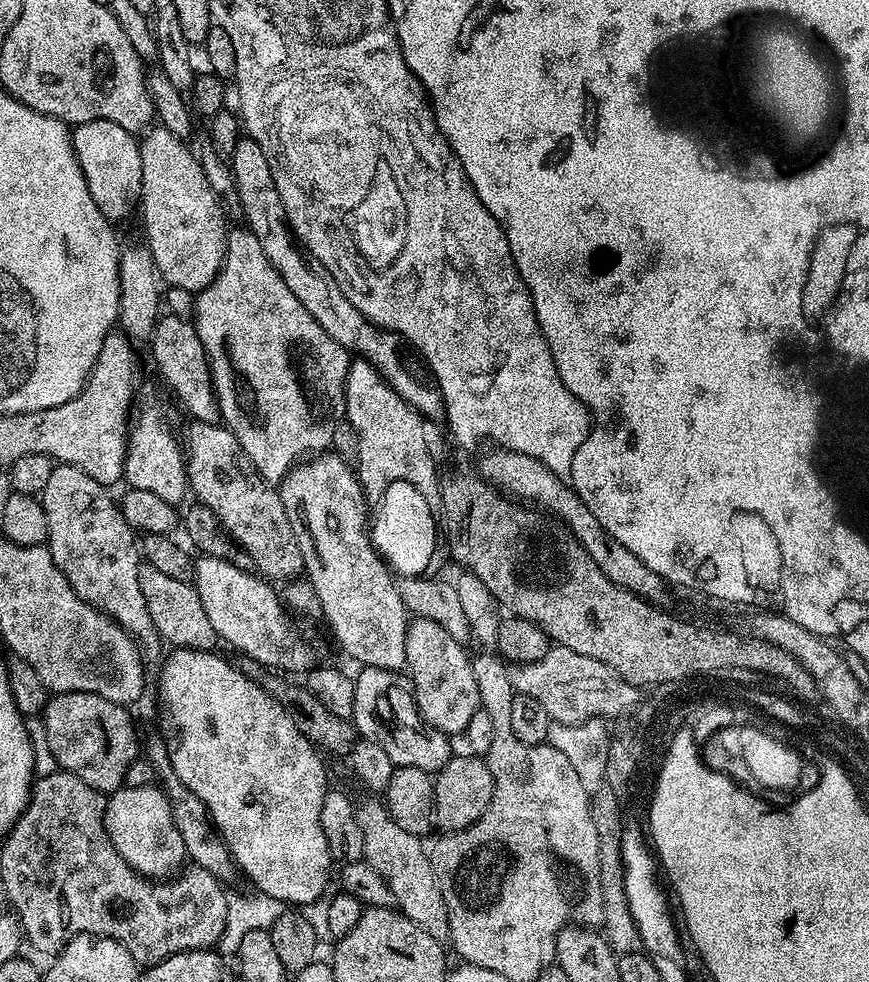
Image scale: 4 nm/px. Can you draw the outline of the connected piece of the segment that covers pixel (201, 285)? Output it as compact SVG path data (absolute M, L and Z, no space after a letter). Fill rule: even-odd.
M152 126L143 133L139 141L142 160L142 188L138 208L144 211L144 236L146 247L160 272L161 281L165 285L181 287L192 293L199 294L220 273L226 250L226 238L229 225L224 224L226 213L224 205L210 190L210 182L206 182L206 174L200 165L199 155L188 149L185 141L179 140L170 130Z

